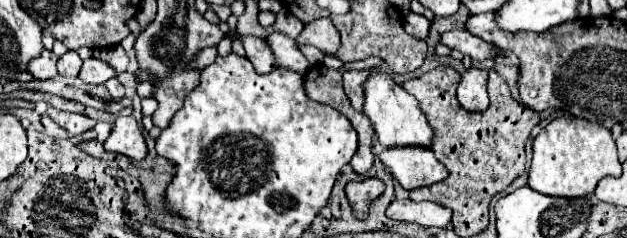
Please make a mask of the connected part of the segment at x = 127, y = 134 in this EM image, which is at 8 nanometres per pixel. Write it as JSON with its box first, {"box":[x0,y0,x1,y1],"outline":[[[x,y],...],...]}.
{"box":[104,115,148,161],"outline":[[[132,115],[116,119],[110,137],[104,141],[104,149],[128,155],[138,161],[148,155],[146,137],[140,129],[140,123]]]}

